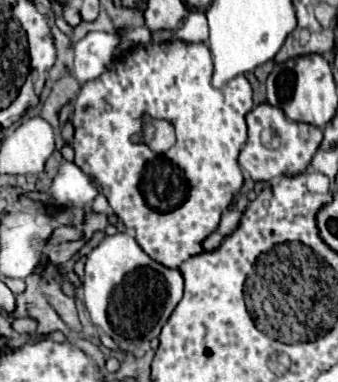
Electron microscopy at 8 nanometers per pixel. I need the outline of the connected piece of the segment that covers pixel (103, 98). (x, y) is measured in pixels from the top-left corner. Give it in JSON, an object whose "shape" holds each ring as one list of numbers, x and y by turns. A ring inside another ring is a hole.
{"shape":[[172,39,168,43,160,43,160,45,148,45,148,47,140,47,134,53,130,53,124,59,116,59,98,79,84,83,84,87,78,93,76,99,76,107,74,107,74,141,72,141,72,149,76,151,76,159,74,163,78,163,78,167,82,167,82,171,86,171,100,187,100,191,104,191,112,211,122,219,122,223,128,229,136,231,136,241,138,245,158,263,166,265,166,267,180,267,180,263,184,263,188,257,194,257,198,253,202,253,202,241,216,231,218,223,220,223,220,215,222,211,232,203,232,197,238,193,238,189,242,187,242,171,238,167,238,151,242,149,244,141,246,141,246,113,252,109,252,87,248,83,248,79,244,75,238,75,234,79,230,79,222,89,214,89,212,87,212,55,206,43,186,43,180,39],[144,119,166,119,168,123,174,125,176,131,176,143,166,151,166,153,154,153,146,143,136,141,136,135,142,133,144,129]]}

